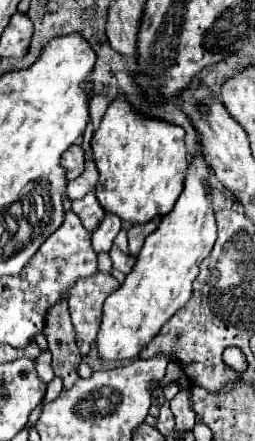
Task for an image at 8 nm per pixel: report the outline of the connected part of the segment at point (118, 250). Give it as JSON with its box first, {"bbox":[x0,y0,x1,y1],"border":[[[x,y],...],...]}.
{"bbox":[109,230,135,274],"border":[[[121,230],[117,234],[117,238],[115,238],[115,242],[113,242],[111,250],[109,250],[109,256],[113,260],[113,268],[121,270],[123,274],[127,274],[133,268],[135,258],[127,250],[127,230]]]}

